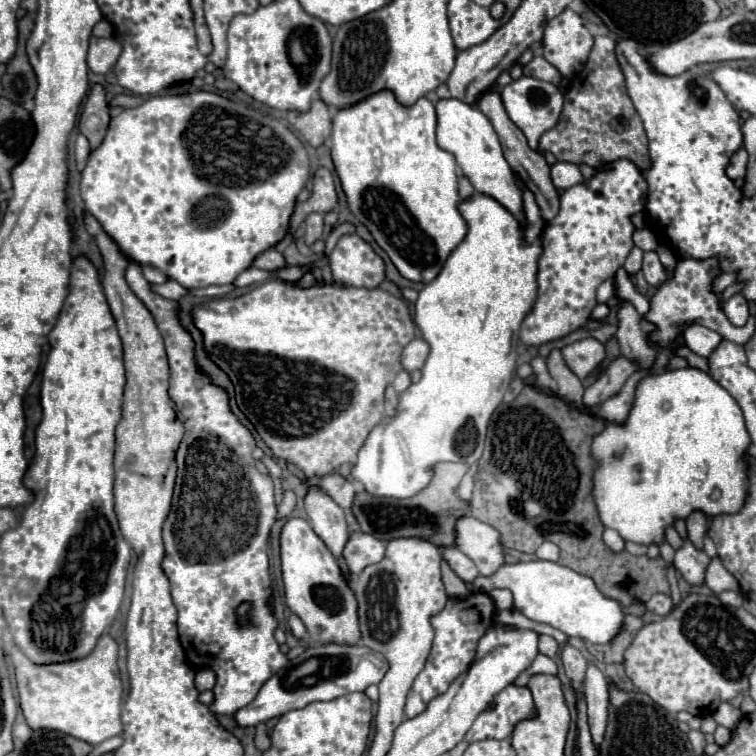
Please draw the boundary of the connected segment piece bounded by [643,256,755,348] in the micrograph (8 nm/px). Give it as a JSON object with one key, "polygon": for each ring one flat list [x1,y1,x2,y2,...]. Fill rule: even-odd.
{"polygon":[[681,258,677,260,673,274,661,282,655,288,655,294,649,298,649,312,643,314,643,320,651,322,655,326,653,332,649,332,649,340,653,342,655,348,671,348,683,330,691,324,701,324,709,330,719,332,723,338,735,342,735,344,745,344,755,332,755,320,749,318,745,326,733,326,719,302,719,296,713,292,713,282,721,274,719,268,719,258,705,258,705,260,695,260,695,258]]}

